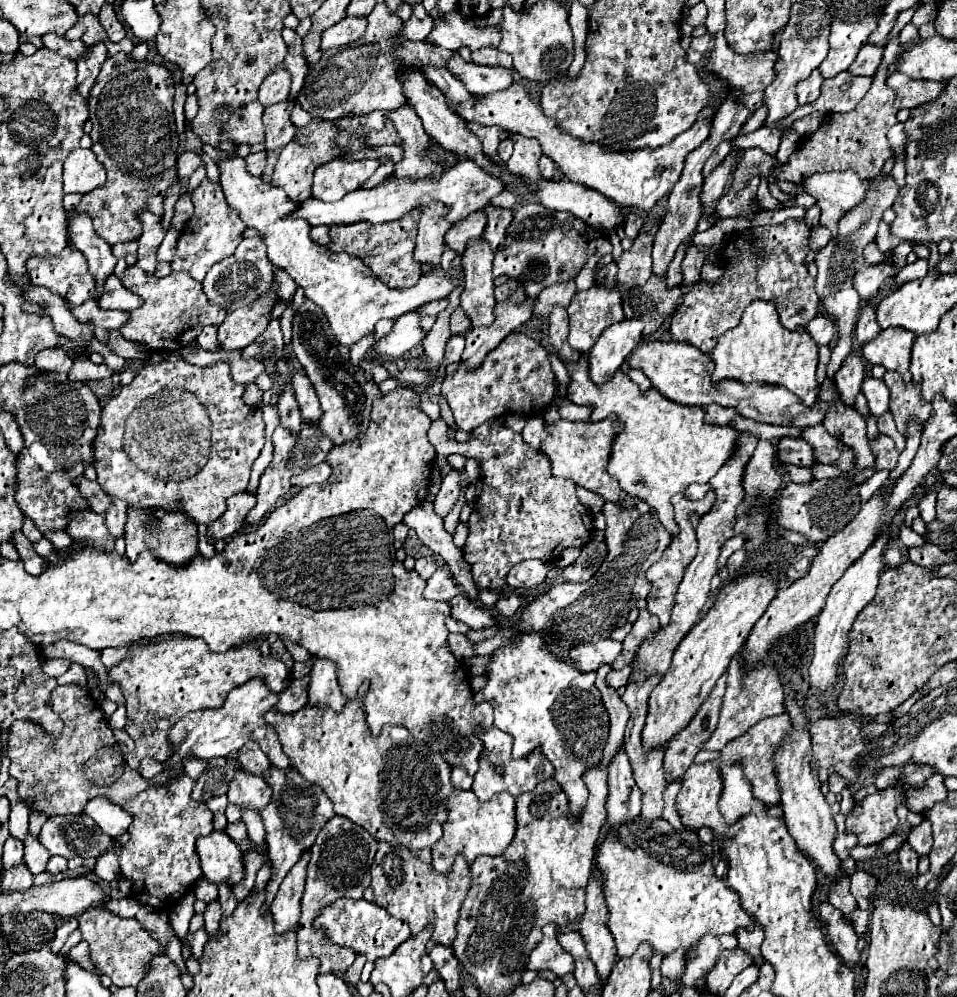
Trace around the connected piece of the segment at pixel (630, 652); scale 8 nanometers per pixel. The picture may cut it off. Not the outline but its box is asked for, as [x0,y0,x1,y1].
[611,610,661,670]

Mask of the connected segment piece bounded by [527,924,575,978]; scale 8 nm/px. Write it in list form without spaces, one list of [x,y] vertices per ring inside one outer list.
[[[547,924],[543,928],[543,940],[533,948],[527,968],[533,970],[533,972],[551,970],[559,978],[573,972],[573,968],[575,968],[573,958],[571,958],[571,954],[567,954],[559,946],[559,942],[557,942],[557,926],[555,924]]]

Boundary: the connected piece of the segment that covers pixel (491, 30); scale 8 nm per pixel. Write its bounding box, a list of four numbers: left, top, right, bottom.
[427,10,499,50]

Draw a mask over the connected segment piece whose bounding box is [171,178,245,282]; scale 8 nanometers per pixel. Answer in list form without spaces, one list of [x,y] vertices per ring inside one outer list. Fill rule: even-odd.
[[[205,178],[195,188],[195,192],[193,192],[193,206],[195,206],[195,214],[191,216],[191,220],[181,230],[177,252],[175,252],[173,260],[171,260],[171,270],[185,270],[197,282],[201,282],[213,264],[217,264],[223,256],[233,254],[233,250],[243,240],[245,224],[237,216],[237,212],[227,206],[225,194],[223,194],[221,186],[211,182],[209,178]]]

